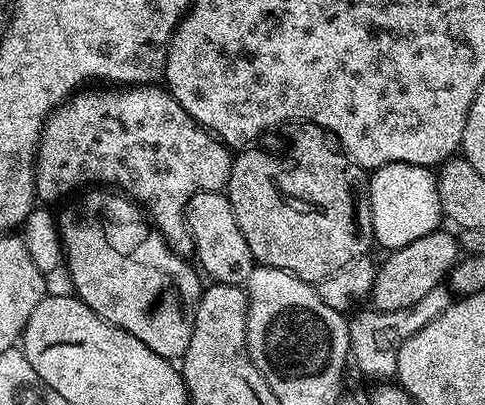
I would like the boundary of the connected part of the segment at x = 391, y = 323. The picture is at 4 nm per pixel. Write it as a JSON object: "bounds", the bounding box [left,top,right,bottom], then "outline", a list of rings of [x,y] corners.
{"bounds":[348,287,452,378],"outline":[[[439,287],[428,291],[428,295],[424,295],[424,299],[420,299],[420,303],[412,303],[412,307],[407,309],[387,313],[381,311],[355,312],[348,321],[353,364],[355,361],[364,372],[371,373],[374,377],[393,378],[398,371],[398,348],[409,337],[416,335],[416,331],[420,331],[420,327],[428,327],[428,323],[432,323],[432,319],[439,317],[451,303],[452,294],[449,288]]]}

